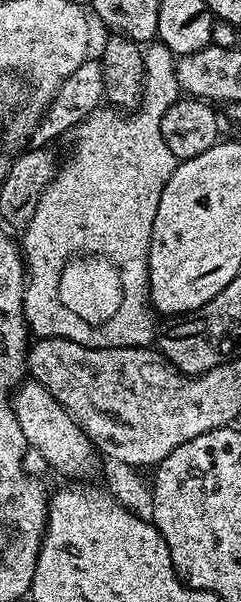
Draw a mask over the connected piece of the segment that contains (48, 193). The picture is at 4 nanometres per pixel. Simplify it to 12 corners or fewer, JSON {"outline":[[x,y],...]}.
{"outline":[[176,57],[99,106],[20,247],[35,337],[155,339],[148,254],[174,173]]}

